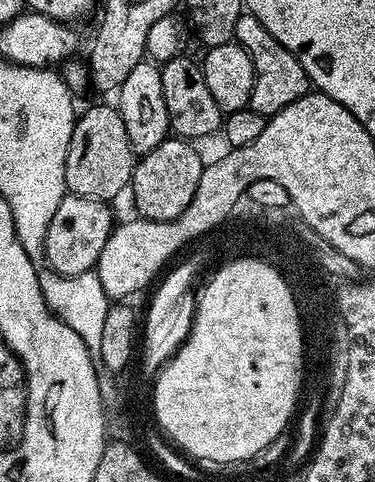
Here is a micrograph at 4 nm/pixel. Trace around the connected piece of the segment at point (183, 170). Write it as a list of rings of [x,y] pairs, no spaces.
[[[179,138],[163,140],[154,150],[143,153],[135,161],[132,169],[130,193],[141,217],[145,220],[173,220],[178,218],[190,206],[190,198],[194,198],[194,190],[198,190],[198,178],[202,178],[202,170],[206,163],[196,153],[197,145]]]

